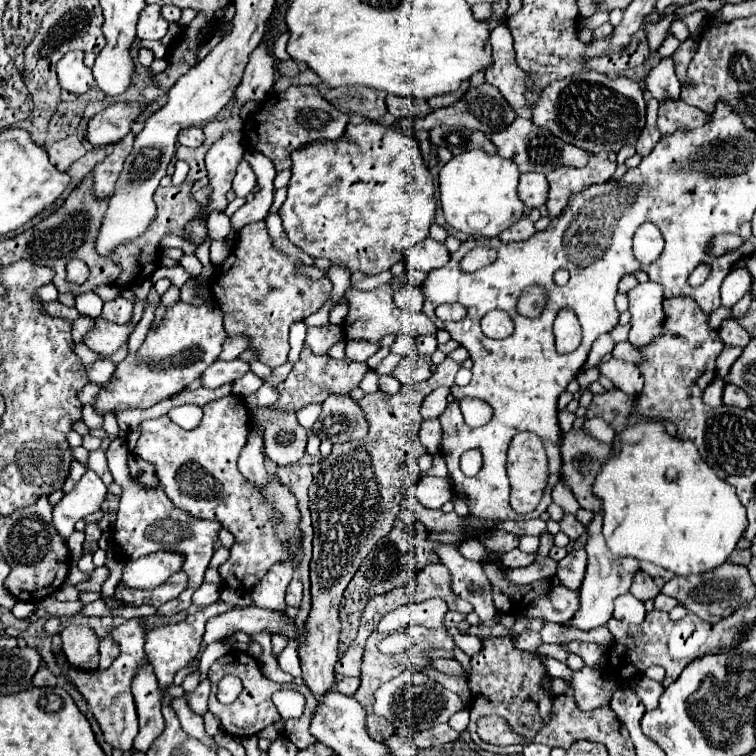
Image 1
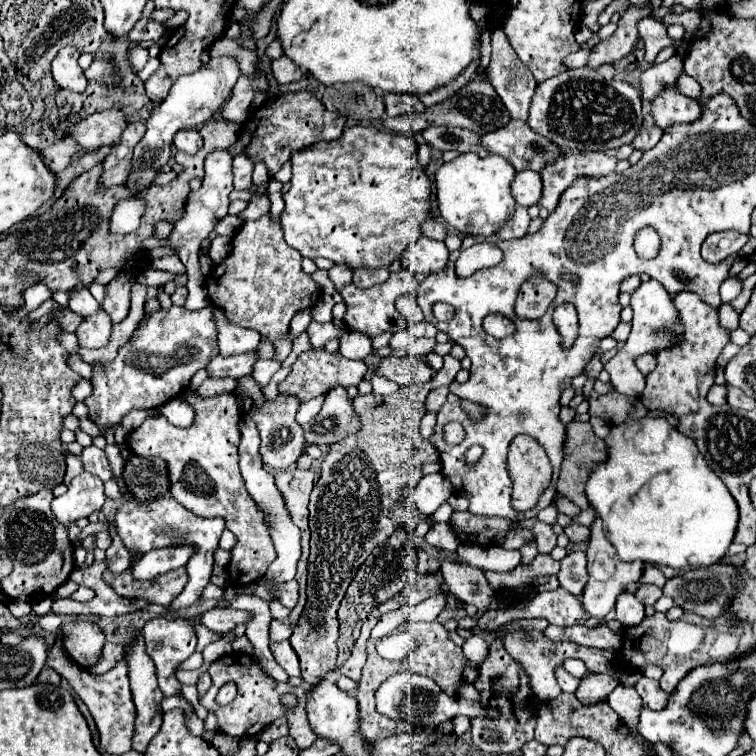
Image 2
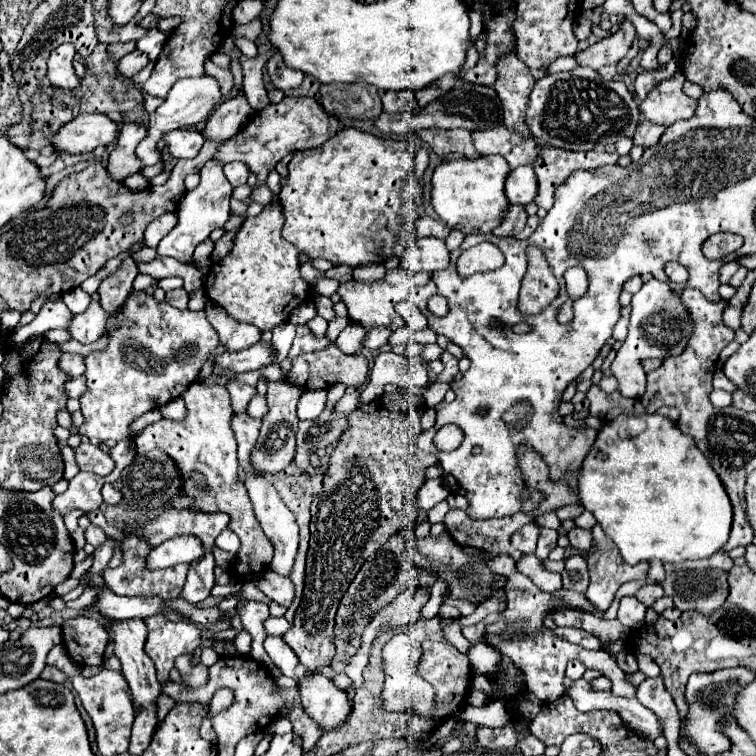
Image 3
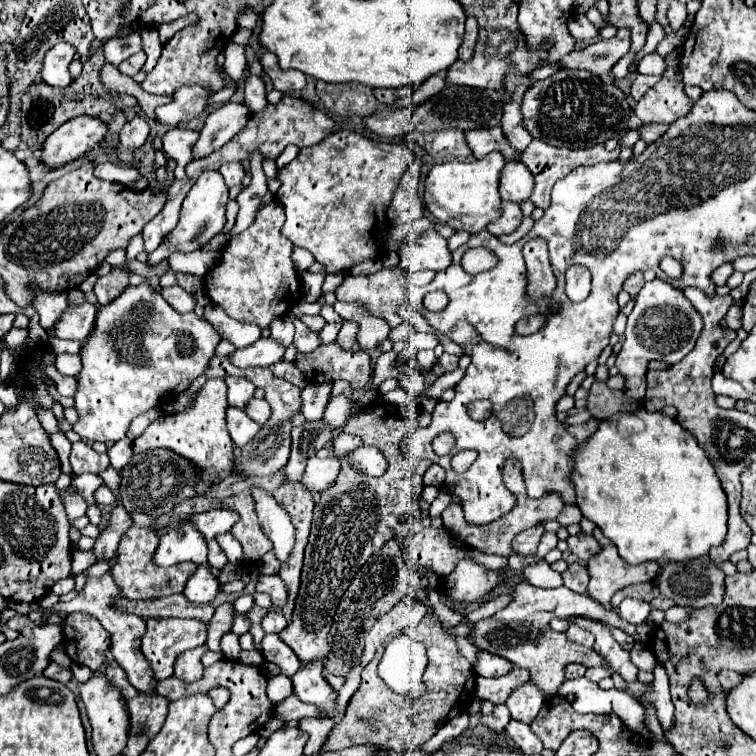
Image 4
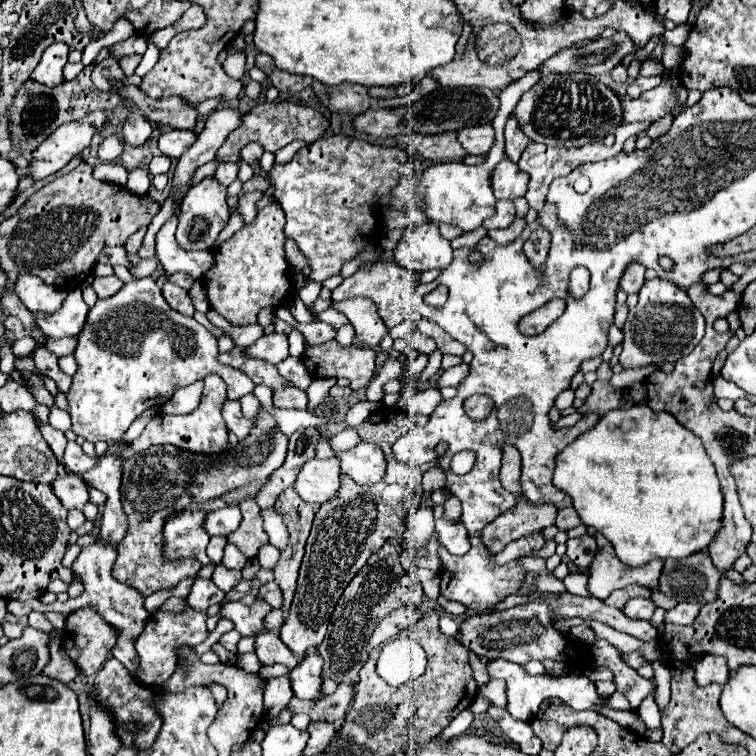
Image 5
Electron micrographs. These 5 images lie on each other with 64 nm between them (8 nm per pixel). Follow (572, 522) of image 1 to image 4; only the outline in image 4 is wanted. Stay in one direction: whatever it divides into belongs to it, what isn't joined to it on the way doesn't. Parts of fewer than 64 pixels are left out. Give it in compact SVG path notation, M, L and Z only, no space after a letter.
M584 532L578 536L570 536L566 542L568 542L568 550L578 558L580 564L586 564L596 552L600 552L600 544L596 542L596 538Z

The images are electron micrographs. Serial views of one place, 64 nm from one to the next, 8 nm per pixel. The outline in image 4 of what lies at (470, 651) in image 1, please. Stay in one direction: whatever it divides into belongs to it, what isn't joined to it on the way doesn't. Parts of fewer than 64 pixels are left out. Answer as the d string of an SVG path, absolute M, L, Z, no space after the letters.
M478 652L478 664L476 664L476 674L488 676L488 678L498 678L504 676L512 670L512 664L500 656L488 654L488 652Z

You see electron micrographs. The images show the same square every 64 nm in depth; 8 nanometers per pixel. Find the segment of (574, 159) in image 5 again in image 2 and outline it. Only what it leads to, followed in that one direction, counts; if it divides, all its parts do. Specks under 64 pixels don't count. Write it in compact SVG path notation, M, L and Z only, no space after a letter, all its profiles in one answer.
M572 152L558 156L552 164L546 164L540 170L542 176L542 198L540 206L552 212L560 200L560 194L578 178L578 176L604 176L614 172L616 156L604 152Z

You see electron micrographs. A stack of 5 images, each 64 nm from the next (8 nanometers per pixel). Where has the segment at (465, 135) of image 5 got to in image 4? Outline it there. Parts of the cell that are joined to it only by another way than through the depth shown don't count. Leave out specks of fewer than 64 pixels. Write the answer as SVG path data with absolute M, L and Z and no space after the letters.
M500 126L494 128L476 128L476 130L466 130L466 140L468 140L468 148L472 150L472 154L476 158L484 158L486 154L490 154L492 150L500 150L506 160L520 160L520 154L516 154L508 140L502 134Z

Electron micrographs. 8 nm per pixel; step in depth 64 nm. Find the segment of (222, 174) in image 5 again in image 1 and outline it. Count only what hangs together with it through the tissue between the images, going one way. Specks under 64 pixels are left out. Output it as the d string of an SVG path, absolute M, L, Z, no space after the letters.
M240 160L238 168L236 168L236 176L234 176L234 192L236 196L246 196L248 192L252 192L256 186L256 176L250 168L250 164L246 160Z

